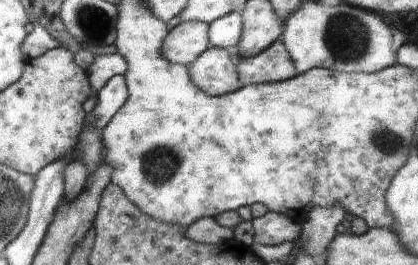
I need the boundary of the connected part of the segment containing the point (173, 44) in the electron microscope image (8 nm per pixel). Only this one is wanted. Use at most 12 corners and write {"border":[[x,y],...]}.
{"border":[[182,21],[164,56],[188,66],[210,47],[209,24]]}

